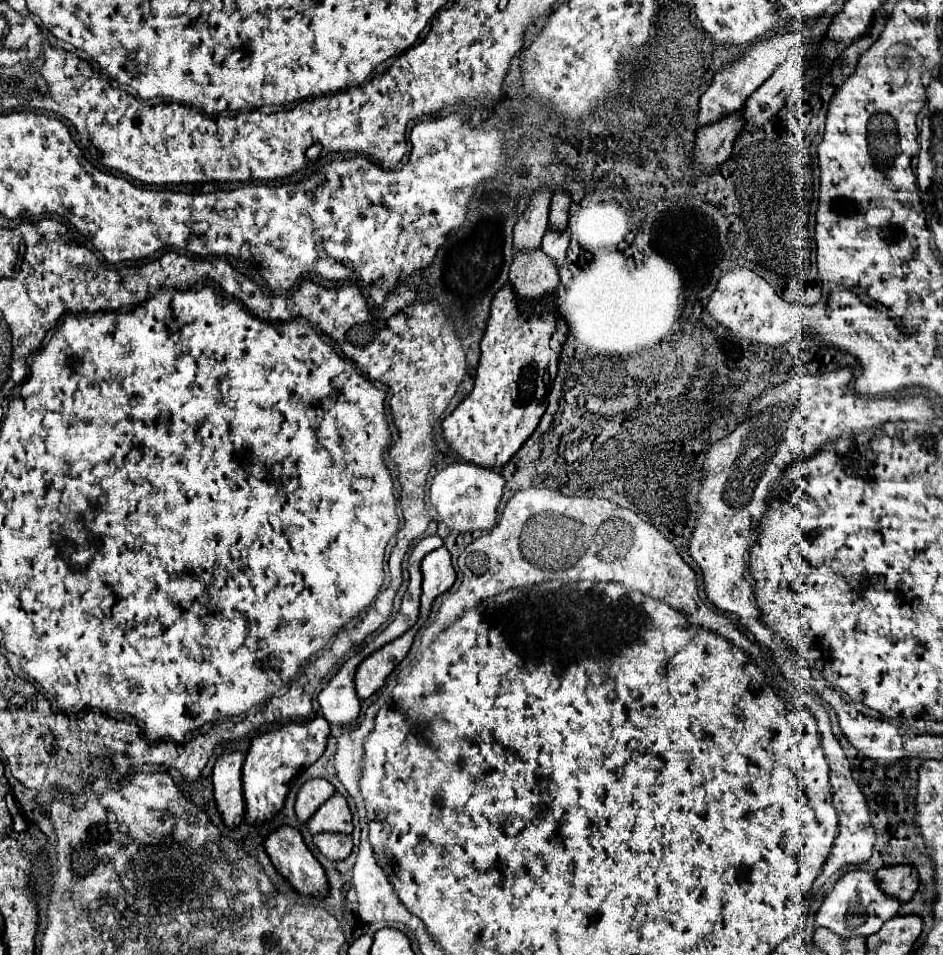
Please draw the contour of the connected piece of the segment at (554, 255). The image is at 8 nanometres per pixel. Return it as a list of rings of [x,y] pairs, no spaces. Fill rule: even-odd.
[[[548,230],[544,234],[544,240],[542,240],[542,250],[546,252],[546,256],[550,256],[554,260],[554,264],[560,268],[564,264],[564,258],[566,258],[566,248],[568,248],[568,242],[570,242],[570,236],[568,232],[556,232],[556,230]]]

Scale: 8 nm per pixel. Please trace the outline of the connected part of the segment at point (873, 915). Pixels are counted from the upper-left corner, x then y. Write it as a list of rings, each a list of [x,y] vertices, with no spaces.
[[[862,870],[848,872],[842,876],[836,886],[826,894],[818,914],[816,914],[816,926],[828,928],[836,932],[838,936],[870,936],[876,934],[886,920],[898,914],[900,902],[892,896],[886,896],[874,882],[874,876]]]

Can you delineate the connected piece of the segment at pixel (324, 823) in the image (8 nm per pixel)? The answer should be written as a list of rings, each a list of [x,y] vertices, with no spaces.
[[[334,794],[328,798],[316,814],[308,820],[308,828],[312,834],[316,832],[352,832],[352,812],[348,808],[348,802],[342,794]]]

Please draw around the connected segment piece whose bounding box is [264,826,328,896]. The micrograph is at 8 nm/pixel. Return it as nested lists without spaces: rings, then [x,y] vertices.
[[[280,826],[272,834],[268,834],[268,838],[264,840],[264,846],[266,846],[266,852],[268,852],[274,868],[292,884],[294,890],[298,890],[300,894],[314,894],[314,896],[326,896],[328,894],[328,882],[326,882],[324,868],[312,856],[308,846],[304,844],[302,834],[296,828]]]

